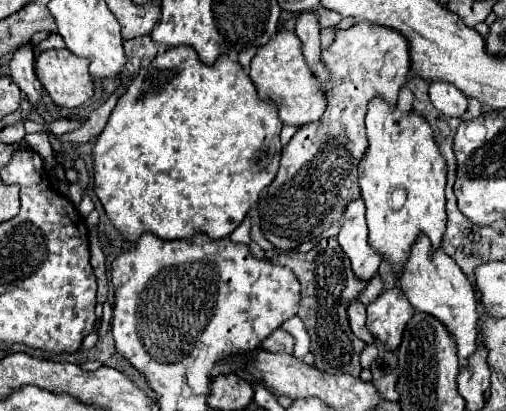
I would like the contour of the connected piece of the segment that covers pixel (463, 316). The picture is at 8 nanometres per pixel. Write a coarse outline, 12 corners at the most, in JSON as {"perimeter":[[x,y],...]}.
{"perimeter":[[419,236],[399,280],[417,312],[435,316],[467,368],[477,350],[475,288]]}

